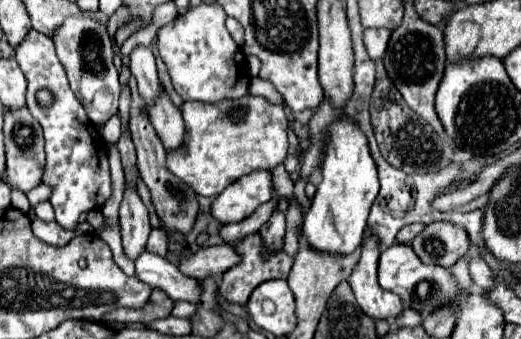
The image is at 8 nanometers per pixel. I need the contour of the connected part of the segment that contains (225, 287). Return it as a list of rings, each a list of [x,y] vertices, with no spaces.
[[[258,234],[244,238],[236,244],[238,252],[242,252],[242,264],[238,268],[230,268],[224,272],[220,282],[220,294],[226,302],[234,302],[246,306],[252,290],[270,280],[270,278],[286,278],[292,268],[292,258],[284,252],[282,256],[270,256],[270,260],[262,260],[262,238]]]

